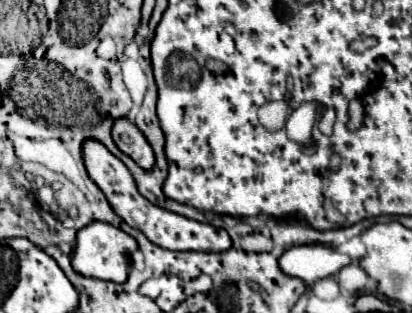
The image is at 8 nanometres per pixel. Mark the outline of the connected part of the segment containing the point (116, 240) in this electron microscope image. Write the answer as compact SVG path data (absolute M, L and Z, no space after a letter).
M92 221L78 231L76 249L74 249L74 255L72 255L72 267L80 275L86 275L86 277L124 283L126 277L128 277L130 255L136 249L138 249L138 243L128 233L124 233L122 229L108 225L108 223L102 223L102 221Z

